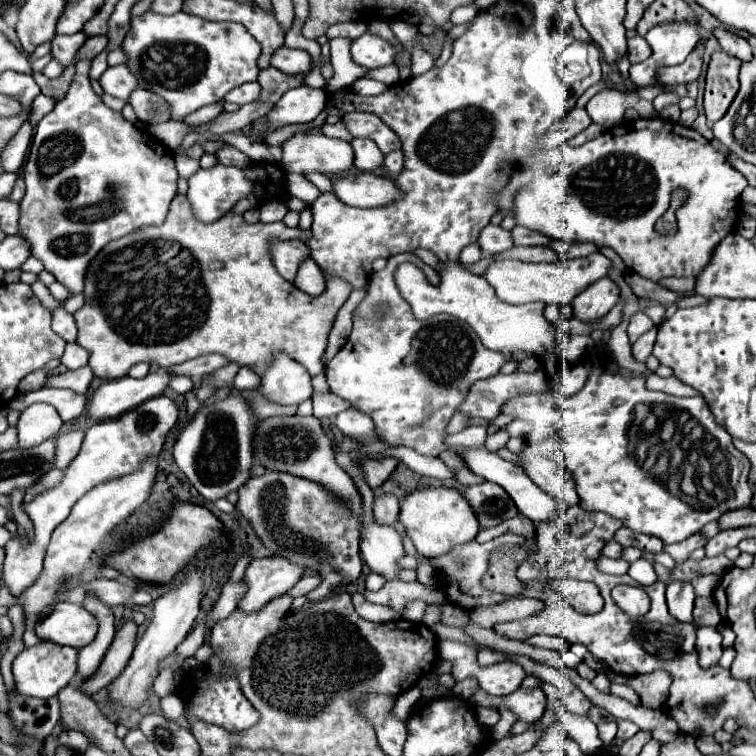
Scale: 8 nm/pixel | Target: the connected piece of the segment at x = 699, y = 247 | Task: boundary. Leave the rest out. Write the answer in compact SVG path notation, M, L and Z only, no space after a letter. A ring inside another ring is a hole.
M661 117L625 121L603 131L597 139L583 143L583 147L573 147L571 151L577 151L577 161L565 159L563 179L561 183L557 181L557 187L543 187L539 177L519 191L513 209L519 225L539 231L551 239L561 239L569 245L593 243L599 249L611 247L629 269L651 281L659 281L663 277L697 277L709 263L715 247L735 231L739 217L737 205L747 181L725 161L723 153L709 139L691 127L683 127L681 123ZM675 189L685 189L687 201L677 209L677 233L673 237L661 237L655 233L653 225L669 209L671 193Z

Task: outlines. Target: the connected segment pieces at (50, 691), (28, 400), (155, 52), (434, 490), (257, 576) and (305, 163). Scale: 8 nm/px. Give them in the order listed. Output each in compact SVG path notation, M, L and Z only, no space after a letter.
M41 641L35 647L23 649L13 661L15 685L21 691L21 695L27 697L39 697L39 699L55 697L63 687L69 685L75 673L77 673L77 649L65 645L59 647L57 643L49 643L49 641Z
M43 387L43 389L29 391L29 393L23 393L23 395L15 397L8 407L9 409L23 411L25 407L29 407L33 403L41 403L41 401L53 405L57 409L57 413L61 415L63 421L71 421L71 419L77 419L85 411L87 397L85 395L79 395L79 393L73 393L69 389Z
M145 11L139 17L131 17L131 27L121 49L127 55L127 67L139 81L139 87L161 95L171 105L173 121L183 121L189 113L205 105L223 101L223 97L231 89L247 81L257 81L257 59L261 55L261 45L255 41L253 35L249 35L243 25L231 21L207 21L183 11L175 15L159 15L153 11Z
M417 487L401 501L399 521L413 539L417 551L425 557L439 557L453 549L453 545L471 541L479 533L479 521L473 515L469 501L453 487Z
M283 557L253 559L245 571L247 591L237 607L245 613L257 613L271 599L285 595L303 575L303 567L285 561Z
M293 135L283 143L283 169L287 173L345 175L353 169L353 147L325 135Z

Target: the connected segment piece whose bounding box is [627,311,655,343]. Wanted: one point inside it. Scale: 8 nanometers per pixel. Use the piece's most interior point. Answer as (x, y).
(640, 323)

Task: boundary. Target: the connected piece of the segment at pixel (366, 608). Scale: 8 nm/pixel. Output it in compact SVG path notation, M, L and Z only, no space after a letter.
M353 593L351 599L353 599L355 611L357 611L363 619L367 619L367 621L387 623L387 621L393 621L393 619L399 619L399 613L397 613L397 611L393 611L393 609L389 609L389 607L383 607L383 605L367 603L361 593Z

